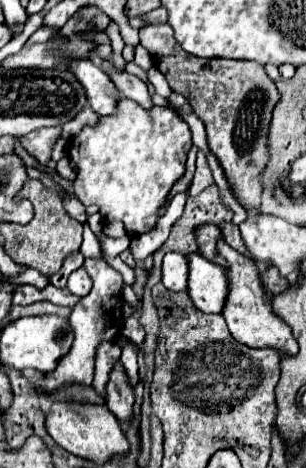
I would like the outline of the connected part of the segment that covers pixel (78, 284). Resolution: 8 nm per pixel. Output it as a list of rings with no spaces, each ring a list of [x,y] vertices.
[[[84,267],[76,269],[76,271],[68,277],[68,289],[70,289],[74,295],[78,295],[78,297],[84,297],[84,295],[90,293],[92,281],[90,281],[90,277],[88,277],[88,273],[86,273]]]

